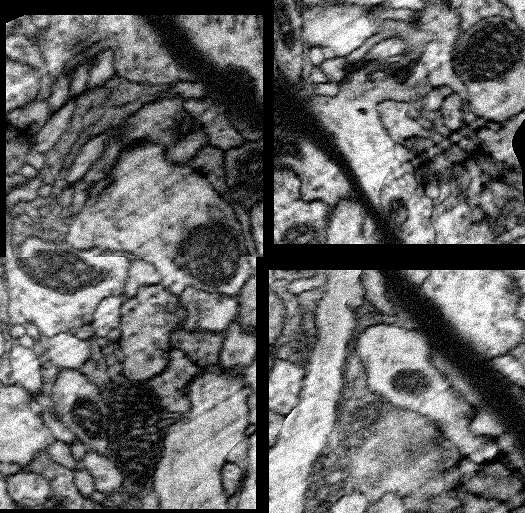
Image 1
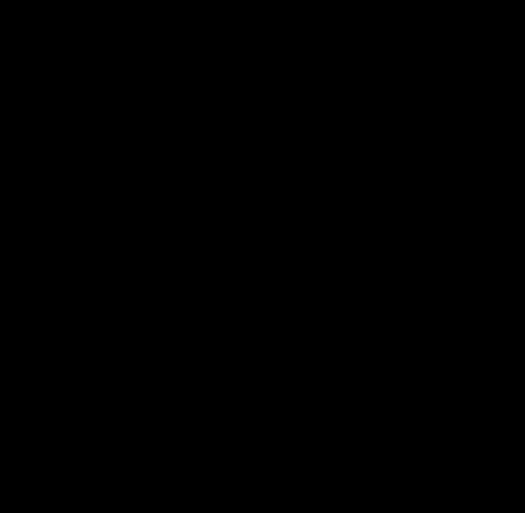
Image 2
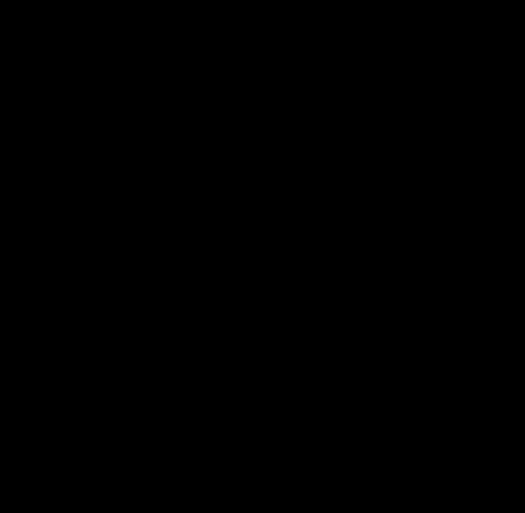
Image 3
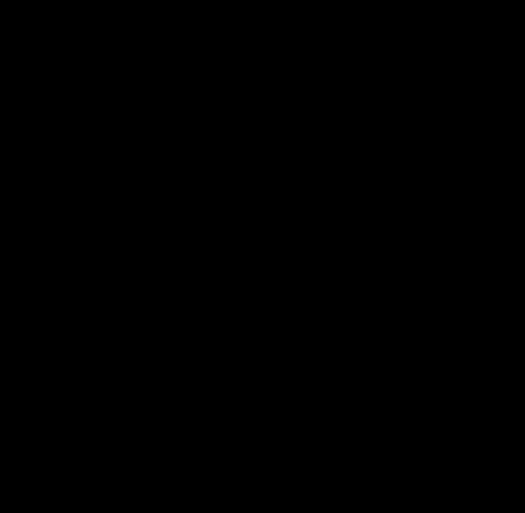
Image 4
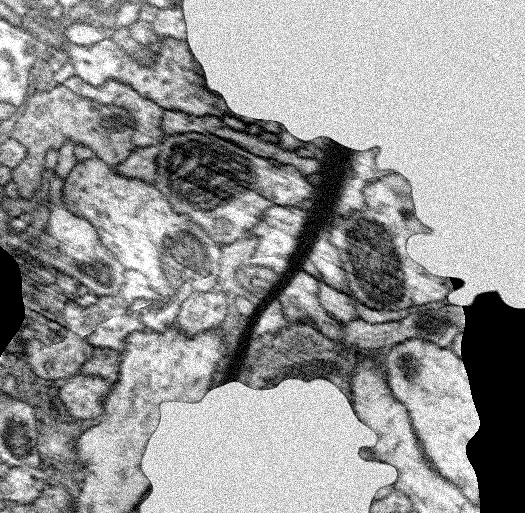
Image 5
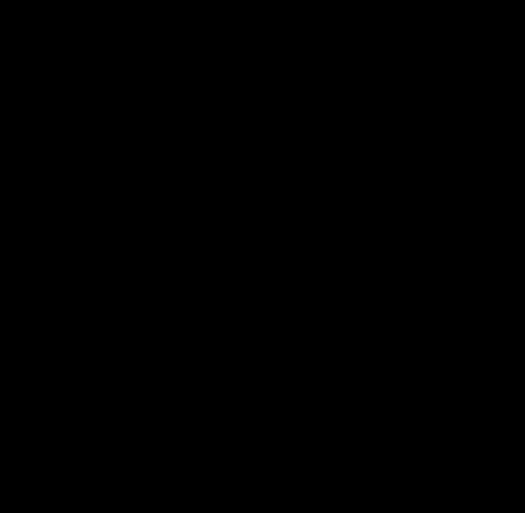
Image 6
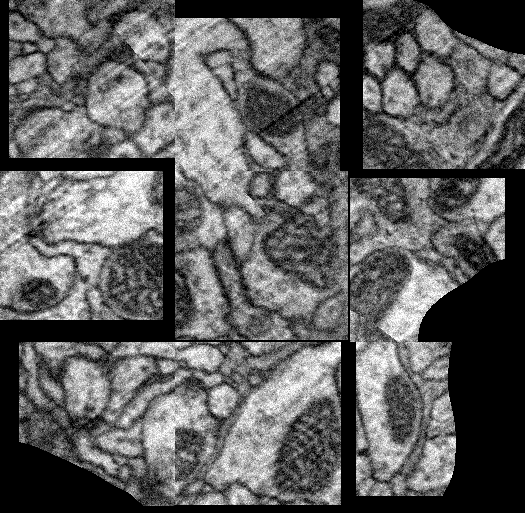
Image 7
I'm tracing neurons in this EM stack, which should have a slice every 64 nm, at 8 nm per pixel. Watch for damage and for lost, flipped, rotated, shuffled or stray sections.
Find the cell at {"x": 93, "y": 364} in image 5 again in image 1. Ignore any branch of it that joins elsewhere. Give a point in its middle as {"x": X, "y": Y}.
{"x": 204, "y": 347}

